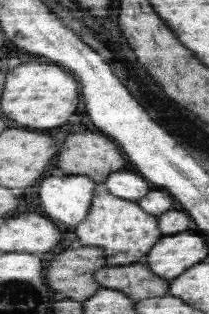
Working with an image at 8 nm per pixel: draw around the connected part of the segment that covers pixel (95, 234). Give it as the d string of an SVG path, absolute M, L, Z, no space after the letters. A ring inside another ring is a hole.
M100 185L100 197L96 197L96 205L92 205L92 217L84 221L84 225L76 227L76 235L80 237L82 245L90 247L102 247L108 249L107 265L127 266L130 263L146 264L148 251L156 245L156 241L162 237L158 229L158 217L148 215L138 203L126 201L120 197L110 195L110 192Z

